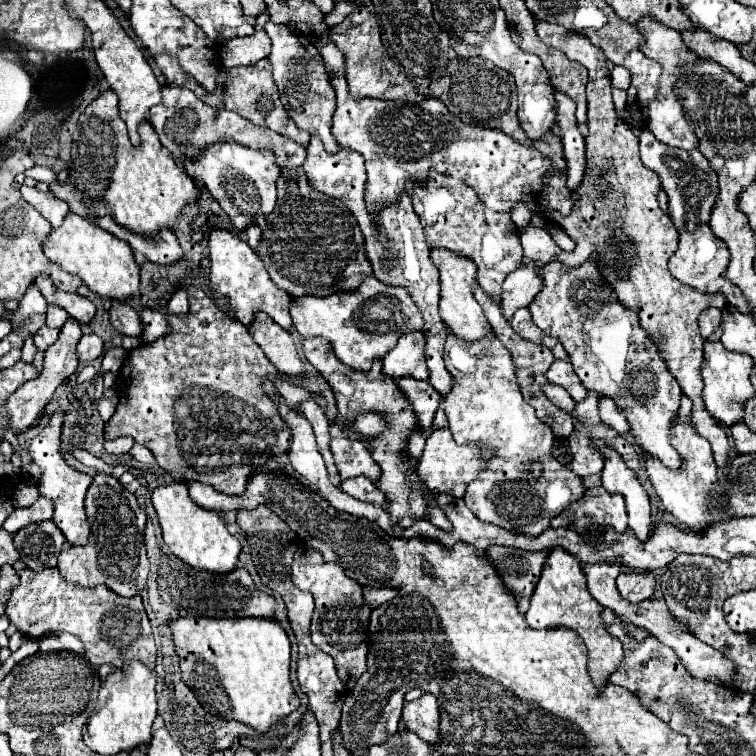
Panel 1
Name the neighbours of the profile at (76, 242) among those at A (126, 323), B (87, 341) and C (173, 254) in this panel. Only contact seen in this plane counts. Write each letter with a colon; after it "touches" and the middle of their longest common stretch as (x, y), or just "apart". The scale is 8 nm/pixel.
A: touches (119, 300)
B: apart
C: touches (114, 235)

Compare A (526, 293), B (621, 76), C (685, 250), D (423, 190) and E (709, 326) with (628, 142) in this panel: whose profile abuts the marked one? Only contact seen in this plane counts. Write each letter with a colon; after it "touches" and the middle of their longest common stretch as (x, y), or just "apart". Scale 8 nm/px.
A: touches (534, 262)
B: touches (609, 76)
C: touches (678, 279)
D: touches (521, 245)
E: touches (697, 320)

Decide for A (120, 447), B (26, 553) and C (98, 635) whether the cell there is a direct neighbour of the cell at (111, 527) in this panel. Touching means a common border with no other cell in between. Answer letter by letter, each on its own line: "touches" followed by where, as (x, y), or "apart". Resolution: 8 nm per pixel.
A: apart
B: touches (59, 553)
C: touches (94, 586)

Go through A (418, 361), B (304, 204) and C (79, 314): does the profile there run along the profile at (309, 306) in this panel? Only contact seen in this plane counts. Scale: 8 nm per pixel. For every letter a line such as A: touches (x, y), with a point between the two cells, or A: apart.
A: touches (398, 340)
B: touches (334, 292)
C: apart

